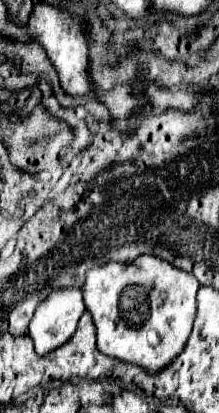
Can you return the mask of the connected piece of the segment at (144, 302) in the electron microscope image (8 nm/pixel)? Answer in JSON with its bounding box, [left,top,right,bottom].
[82,256,200,374]

